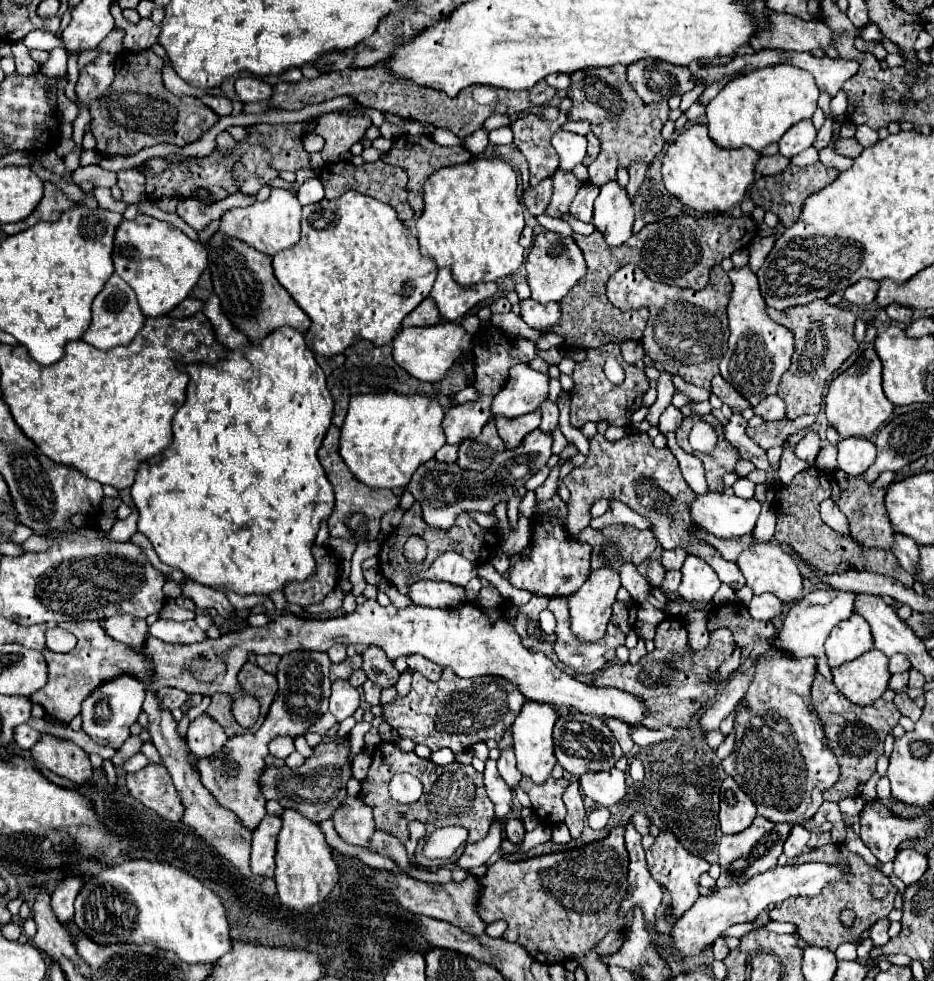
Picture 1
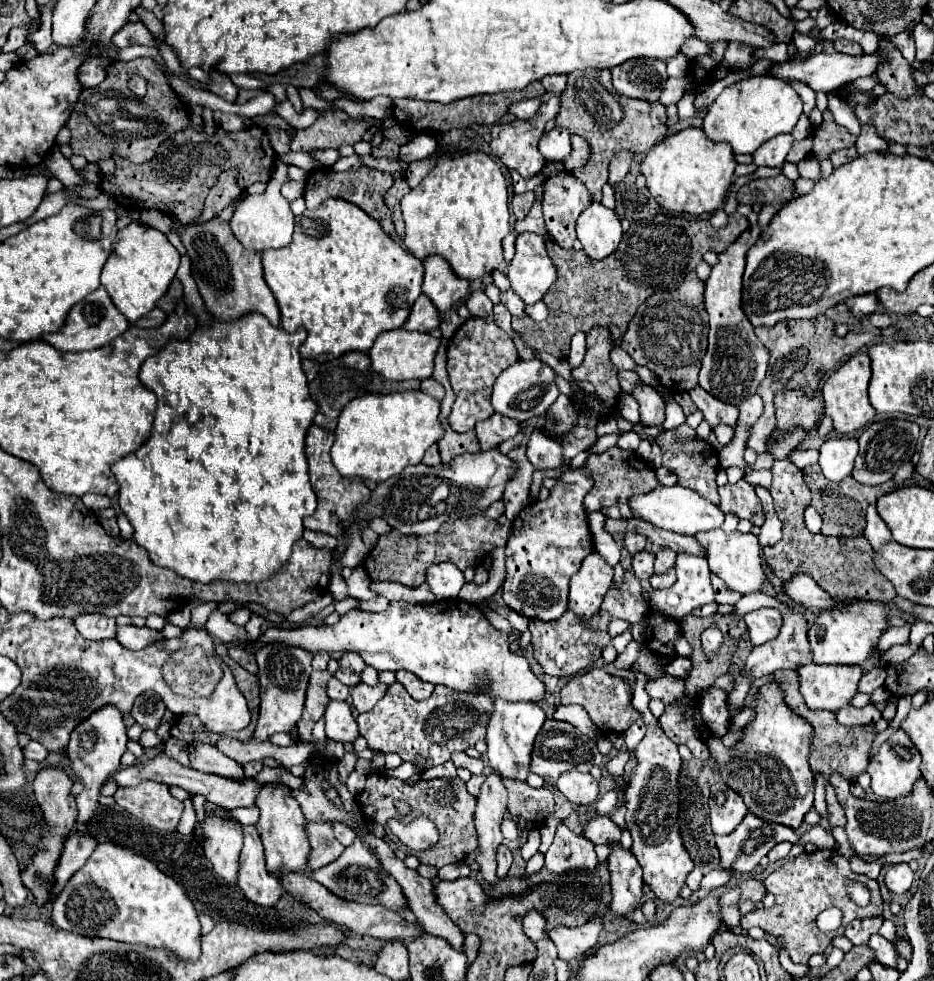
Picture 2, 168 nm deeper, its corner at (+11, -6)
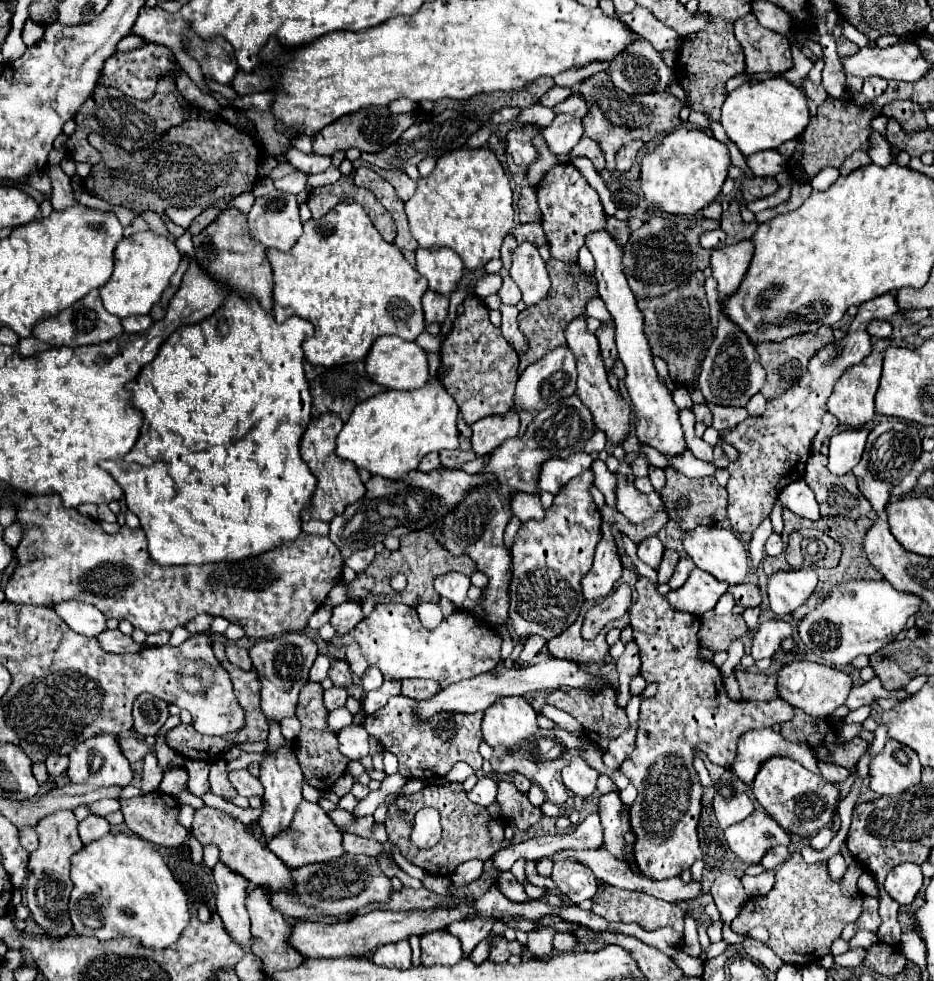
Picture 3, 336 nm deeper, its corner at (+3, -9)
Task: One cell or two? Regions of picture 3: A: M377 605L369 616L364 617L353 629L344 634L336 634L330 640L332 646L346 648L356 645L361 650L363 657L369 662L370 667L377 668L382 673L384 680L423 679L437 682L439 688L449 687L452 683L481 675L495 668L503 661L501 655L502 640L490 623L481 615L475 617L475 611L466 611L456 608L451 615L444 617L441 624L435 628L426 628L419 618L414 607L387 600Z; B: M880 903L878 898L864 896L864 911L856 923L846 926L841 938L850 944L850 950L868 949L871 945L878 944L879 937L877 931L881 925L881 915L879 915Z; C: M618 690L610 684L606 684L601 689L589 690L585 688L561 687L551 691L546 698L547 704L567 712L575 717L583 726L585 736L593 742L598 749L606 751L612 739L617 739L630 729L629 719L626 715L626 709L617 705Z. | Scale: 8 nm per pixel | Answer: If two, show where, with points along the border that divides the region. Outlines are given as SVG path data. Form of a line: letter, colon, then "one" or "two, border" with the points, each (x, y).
A: one
B: two, border (875, 933), (863, 928), (848, 942)
C: one

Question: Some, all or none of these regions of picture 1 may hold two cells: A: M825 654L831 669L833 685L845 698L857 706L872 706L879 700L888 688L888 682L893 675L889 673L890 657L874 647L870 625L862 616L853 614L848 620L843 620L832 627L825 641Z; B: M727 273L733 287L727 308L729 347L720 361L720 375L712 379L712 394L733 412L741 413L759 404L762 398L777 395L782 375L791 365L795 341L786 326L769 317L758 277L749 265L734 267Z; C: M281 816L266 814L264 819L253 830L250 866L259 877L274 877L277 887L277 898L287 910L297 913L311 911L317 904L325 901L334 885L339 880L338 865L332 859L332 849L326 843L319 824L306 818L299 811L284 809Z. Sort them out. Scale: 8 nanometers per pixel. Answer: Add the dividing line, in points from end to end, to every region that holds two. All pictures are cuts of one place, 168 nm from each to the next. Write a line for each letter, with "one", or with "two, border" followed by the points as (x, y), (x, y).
A: two, border (874, 647), (864, 651), (858, 657), (831, 669)
B: two, border (720, 375), (736, 390), (751, 406)
C: two, border (281, 816), (281, 826), (277, 834), (274, 854), (274, 876)

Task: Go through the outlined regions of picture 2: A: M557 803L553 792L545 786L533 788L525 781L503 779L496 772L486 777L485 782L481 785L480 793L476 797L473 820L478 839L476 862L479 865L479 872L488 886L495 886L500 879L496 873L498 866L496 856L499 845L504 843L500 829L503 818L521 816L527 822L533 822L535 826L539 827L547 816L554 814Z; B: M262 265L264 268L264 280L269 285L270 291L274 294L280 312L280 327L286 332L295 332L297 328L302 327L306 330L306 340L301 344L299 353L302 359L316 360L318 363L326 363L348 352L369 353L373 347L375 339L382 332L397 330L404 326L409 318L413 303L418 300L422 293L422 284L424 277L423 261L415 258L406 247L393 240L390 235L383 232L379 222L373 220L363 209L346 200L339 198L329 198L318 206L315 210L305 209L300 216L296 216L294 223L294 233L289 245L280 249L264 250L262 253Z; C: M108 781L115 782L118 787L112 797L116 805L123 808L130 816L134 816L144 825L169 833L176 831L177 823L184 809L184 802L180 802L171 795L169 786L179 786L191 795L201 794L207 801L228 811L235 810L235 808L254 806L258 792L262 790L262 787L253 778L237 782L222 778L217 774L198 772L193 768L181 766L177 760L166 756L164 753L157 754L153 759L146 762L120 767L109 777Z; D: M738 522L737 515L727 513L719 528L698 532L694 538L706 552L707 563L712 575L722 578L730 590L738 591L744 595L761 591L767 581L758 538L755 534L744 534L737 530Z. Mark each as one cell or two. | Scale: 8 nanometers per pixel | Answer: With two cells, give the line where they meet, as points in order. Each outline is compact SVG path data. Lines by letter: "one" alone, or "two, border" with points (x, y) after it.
A: two, border (504, 779), (502, 784), (507, 794), (507, 815)
B: one
C: two, border (168, 786), (153, 779), (145, 779), (129, 787), (118, 787)
D: one

